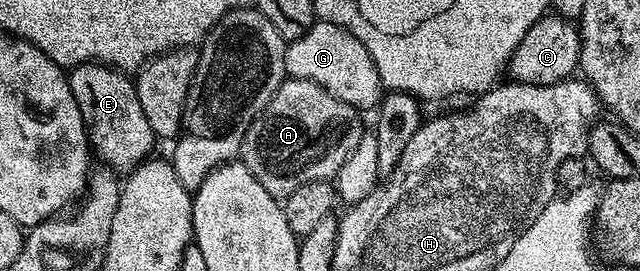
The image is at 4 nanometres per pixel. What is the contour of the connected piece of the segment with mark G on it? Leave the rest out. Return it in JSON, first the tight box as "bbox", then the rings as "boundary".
{"bbox":[285,21,383,112],"boundary":[[[314,21],[312,28],[303,32],[303,36],[292,39],[285,47],[285,73],[291,78],[311,80],[319,84],[331,96],[351,104],[358,112],[372,111],[383,97],[383,84],[371,52],[351,32],[343,26],[330,22]]]}

